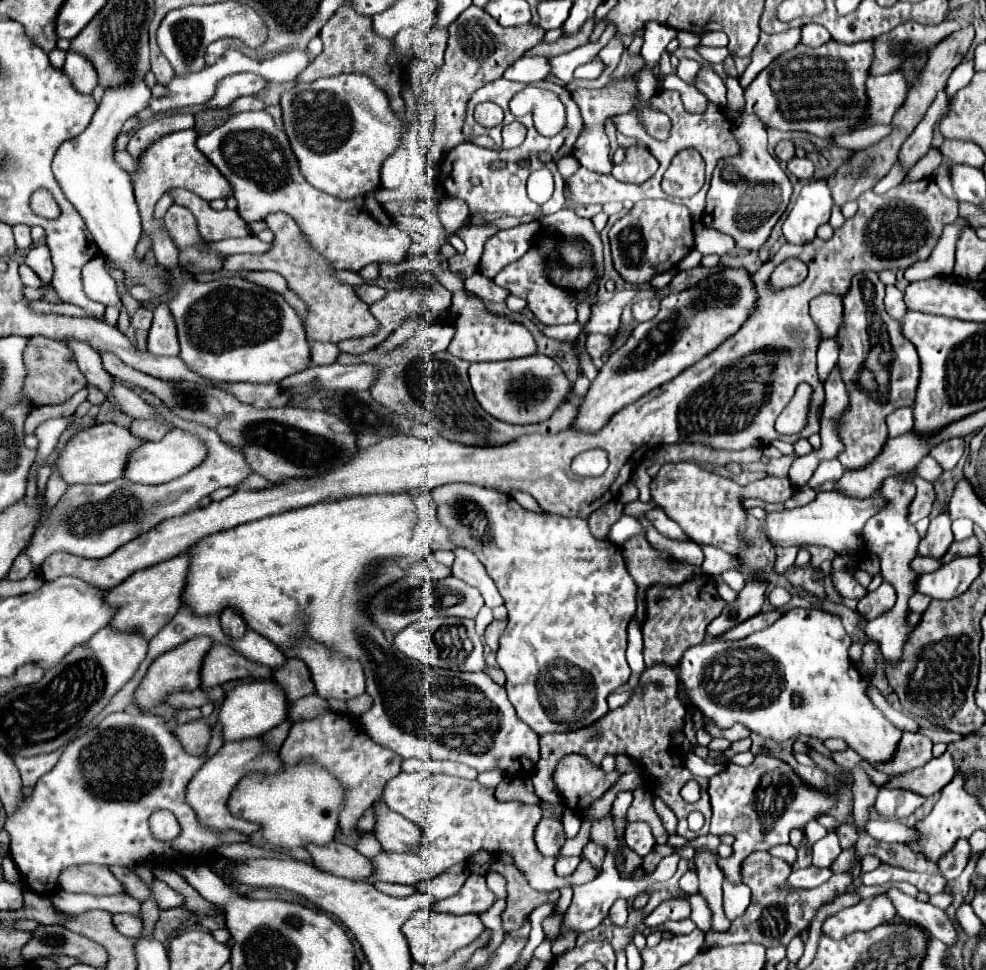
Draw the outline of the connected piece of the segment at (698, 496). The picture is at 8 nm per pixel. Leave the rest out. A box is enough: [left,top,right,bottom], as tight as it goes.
[650,463,796,555]

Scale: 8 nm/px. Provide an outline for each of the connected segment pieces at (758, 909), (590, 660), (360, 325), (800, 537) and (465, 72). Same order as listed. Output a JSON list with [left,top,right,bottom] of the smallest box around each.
[[706,851,852,949],[432,483,638,735],[224,213,378,343],[766,491,886,601],[430,7,546,159]]

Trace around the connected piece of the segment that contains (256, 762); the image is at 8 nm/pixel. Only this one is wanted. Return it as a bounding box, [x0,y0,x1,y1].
[186,737,282,835]

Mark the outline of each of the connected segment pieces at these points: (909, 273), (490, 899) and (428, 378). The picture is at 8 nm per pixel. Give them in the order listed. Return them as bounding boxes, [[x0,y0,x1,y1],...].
[[904,219,966,281],[434,873,494,915],[338,343,578,445]]

